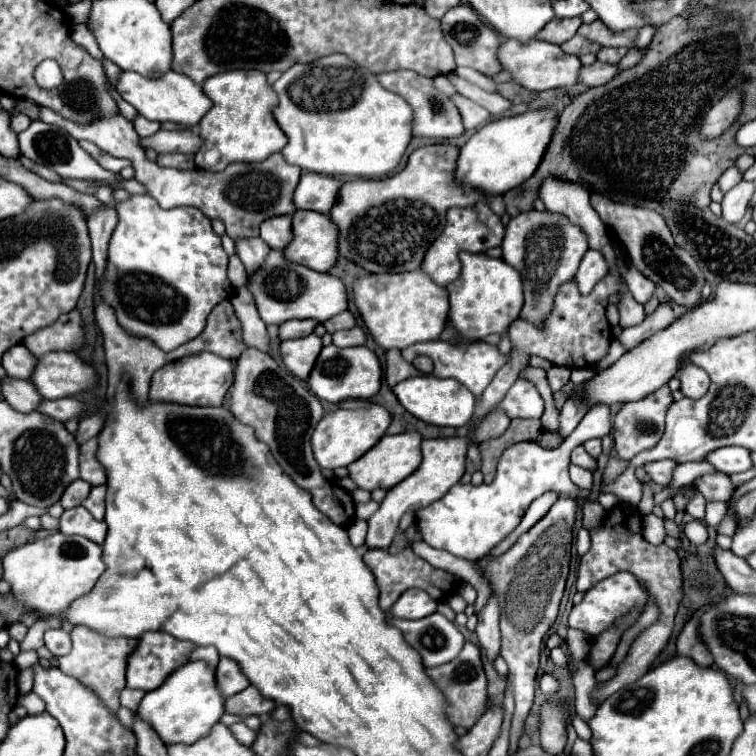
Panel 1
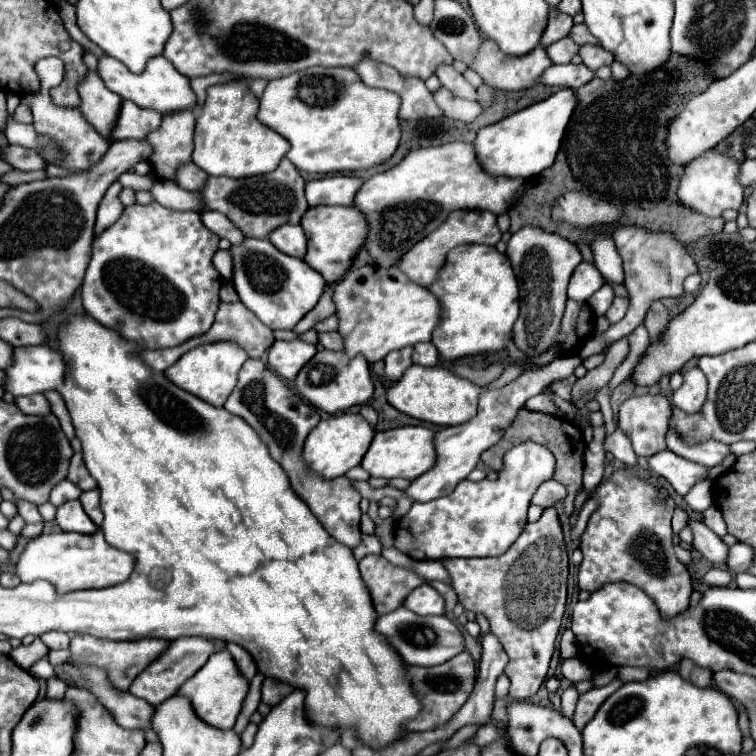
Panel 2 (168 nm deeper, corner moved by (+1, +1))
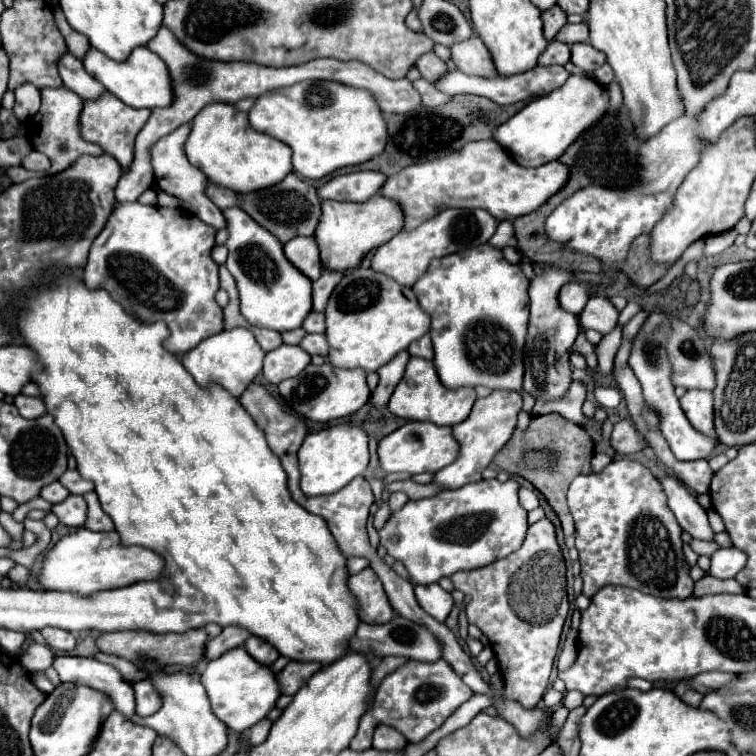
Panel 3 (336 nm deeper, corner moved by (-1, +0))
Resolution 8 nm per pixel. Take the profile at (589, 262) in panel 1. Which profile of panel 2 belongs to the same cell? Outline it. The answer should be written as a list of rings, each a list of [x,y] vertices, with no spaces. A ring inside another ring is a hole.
[[[580,262],[568,284],[568,298],[588,300],[598,288],[604,286],[604,278],[592,262]]]

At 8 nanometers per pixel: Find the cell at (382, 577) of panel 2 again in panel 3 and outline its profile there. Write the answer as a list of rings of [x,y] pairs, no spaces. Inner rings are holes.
[[[368,567],[348,577],[348,589],[360,599],[360,621],[372,625],[384,625],[392,619],[392,607],[384,595],[382,583],[376,573]]]

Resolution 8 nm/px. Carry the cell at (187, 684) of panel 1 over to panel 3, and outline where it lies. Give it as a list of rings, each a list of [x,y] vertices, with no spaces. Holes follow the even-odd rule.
[[[244,647],[230,649],[222,657],[212,659],[206,671],[202,673],[200,681],[208,691],[212,711],[216,713],[216,717],[236,733],[244,733],[250,727],[254,727],[258,721],[262,721],[274,709],[280,697],[276,675],[270,671],[270,667],[252,659]]]

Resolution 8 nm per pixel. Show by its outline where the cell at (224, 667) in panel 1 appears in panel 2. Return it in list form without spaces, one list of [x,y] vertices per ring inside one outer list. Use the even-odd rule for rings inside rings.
[[[232,642],[226,644],[226,650],[232,654],[232,658],[238,666],[238,672],[250,682],[256,676],[256,664],[252,664],[252,658],[248,656],[248,652],[244,652],[238,644],[232,644]]]

